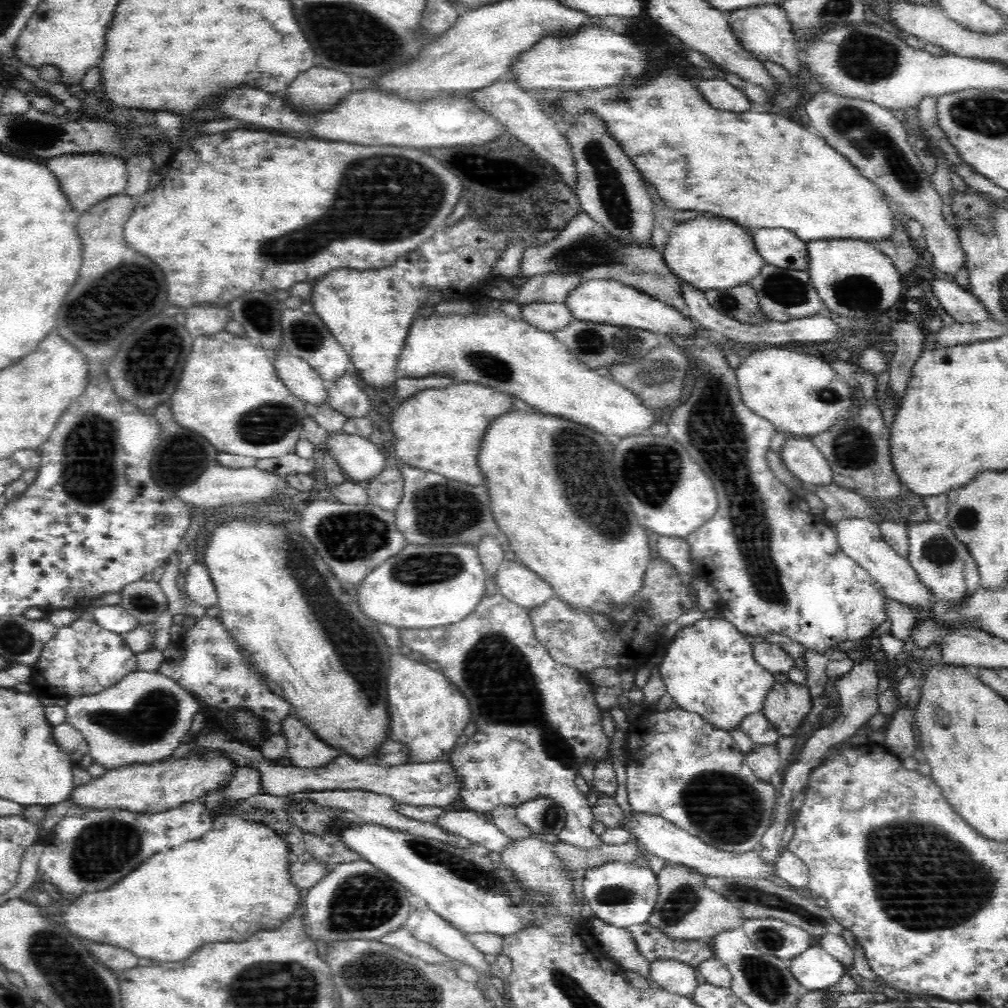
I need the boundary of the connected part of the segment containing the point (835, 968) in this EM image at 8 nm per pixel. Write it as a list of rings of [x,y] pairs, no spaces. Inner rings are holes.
[[[816,943],[804,954],[796,957],[790,962],[792,973],[798,983],[809,991],[837,987],[840,980],[848,976],[847,965]]]

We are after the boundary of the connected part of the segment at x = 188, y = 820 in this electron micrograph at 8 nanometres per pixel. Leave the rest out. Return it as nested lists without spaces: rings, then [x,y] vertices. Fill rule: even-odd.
[[[198,800],[144,815],[122,811],[85,814],[70,807],[53,828],[50,844],[45,846],[39,858],[38,881],[47,880],[72,899],[106,892],[166,846],[206,836],[216,828],[211,822],[210,812]]]

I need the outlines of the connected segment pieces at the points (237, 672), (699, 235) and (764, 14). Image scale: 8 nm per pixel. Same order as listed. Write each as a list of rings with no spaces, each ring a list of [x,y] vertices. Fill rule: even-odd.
[[[204,617],[197,620],[193,627],[182,637],[188,654],[180,664],[164,663],[160,666],[162,674],[177,680],[198,699],[222,710],[234,705],[246,705],[268,722],[284,723],[293,714],[293,708],[282,698],[272,695],[268,687],[254,672],[246,657],[240,652],[236,641],[219,618]]]
[[[700,215],[683,223],[678,222],[669,233],[668,242],[664,246],[663,260],[670,270],[679,279],[702,290],[746,285],[765,267],[764,257],[758,252],[754,241],[753,230],[729,219]]]
[[[778,5],[738,10],[728,16],[728,26],[738,46],[760,63],[774,62],[781,64],[792,75],[796,75],[802,59],[799,43],[790,32],[790,23]]]

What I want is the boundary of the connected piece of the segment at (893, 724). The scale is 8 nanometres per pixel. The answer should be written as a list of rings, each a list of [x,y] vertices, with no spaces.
[[[898,710],[892,718],[885,733],[885,750],[897,756],[901,761],[914,756],[916,752],[916,740],[912,734],[914,712]]]

